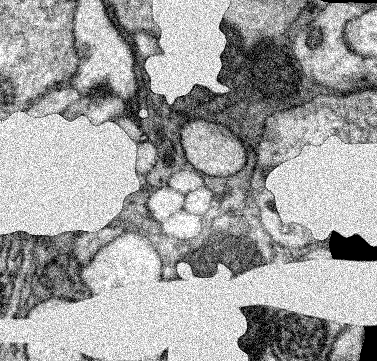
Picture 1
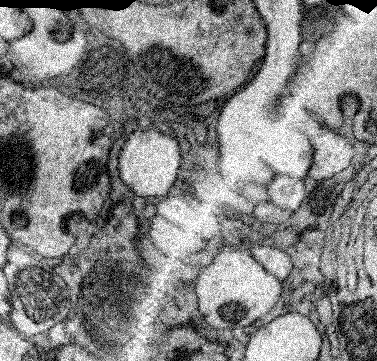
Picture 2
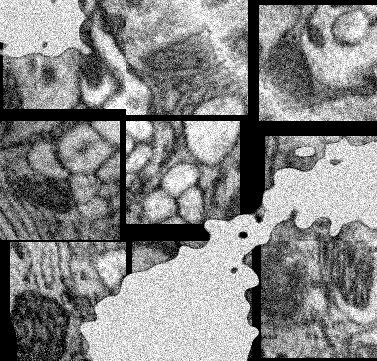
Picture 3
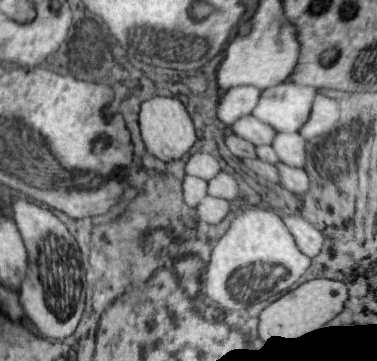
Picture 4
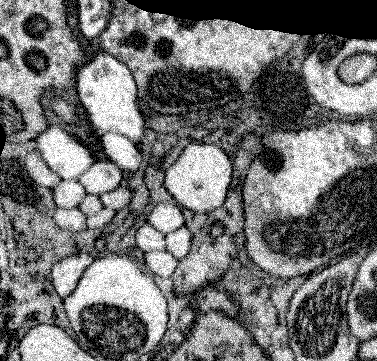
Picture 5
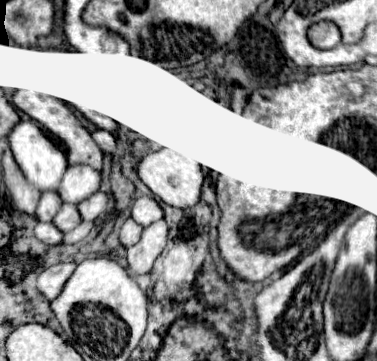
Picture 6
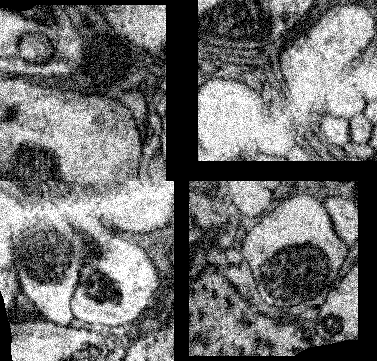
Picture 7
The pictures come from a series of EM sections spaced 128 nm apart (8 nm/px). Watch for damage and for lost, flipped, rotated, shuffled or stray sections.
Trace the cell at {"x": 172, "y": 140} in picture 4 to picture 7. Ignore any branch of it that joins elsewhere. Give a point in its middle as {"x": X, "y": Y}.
{"x": 227, "y": 112}

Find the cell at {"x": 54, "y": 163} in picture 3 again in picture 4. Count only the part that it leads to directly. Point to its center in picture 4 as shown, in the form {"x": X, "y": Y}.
{"x": 324, "y": 118}

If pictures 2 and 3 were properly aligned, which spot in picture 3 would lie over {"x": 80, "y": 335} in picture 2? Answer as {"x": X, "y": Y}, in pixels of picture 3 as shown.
{"x": 317, "y": 313}

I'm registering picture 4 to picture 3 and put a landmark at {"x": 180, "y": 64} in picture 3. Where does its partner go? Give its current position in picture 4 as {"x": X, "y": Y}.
{"x": 174, "y": 54}

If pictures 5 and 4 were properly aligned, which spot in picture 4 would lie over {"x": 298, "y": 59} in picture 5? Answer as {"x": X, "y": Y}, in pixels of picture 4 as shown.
{"x": 84, "y": 11}

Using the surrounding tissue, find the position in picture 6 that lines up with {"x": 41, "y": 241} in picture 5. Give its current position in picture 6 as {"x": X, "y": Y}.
{"x": 36, "y": 254}

